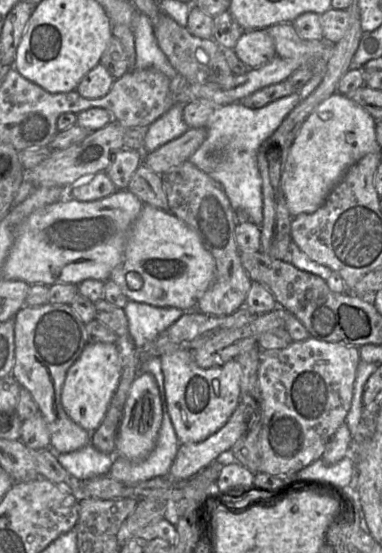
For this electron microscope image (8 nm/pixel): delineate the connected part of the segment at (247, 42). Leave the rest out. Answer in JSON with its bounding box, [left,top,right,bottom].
[234,28,277,69]

